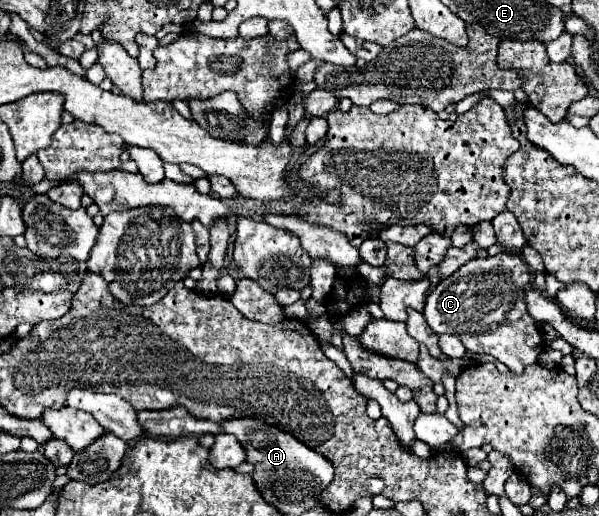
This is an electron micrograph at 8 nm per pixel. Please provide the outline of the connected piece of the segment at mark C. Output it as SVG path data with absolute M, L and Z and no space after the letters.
M503 251L495 257L473 259L451 277L445 277L429 293L423 315L435 333L457 335L467 351L489 353L503 361L513 373L521 373L527 365L537 363L539 353L545 349L537 323L533 323L525 311L523 297L529 279L529 265L517 253Z

